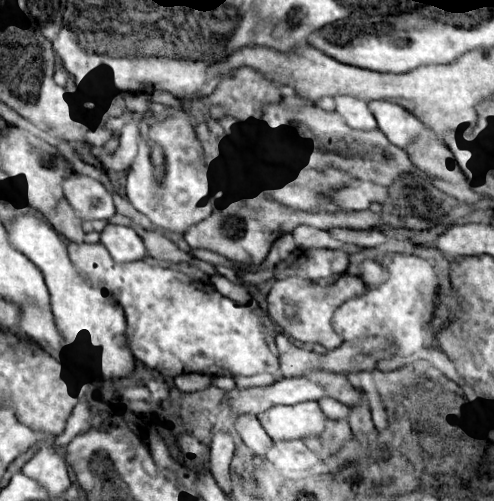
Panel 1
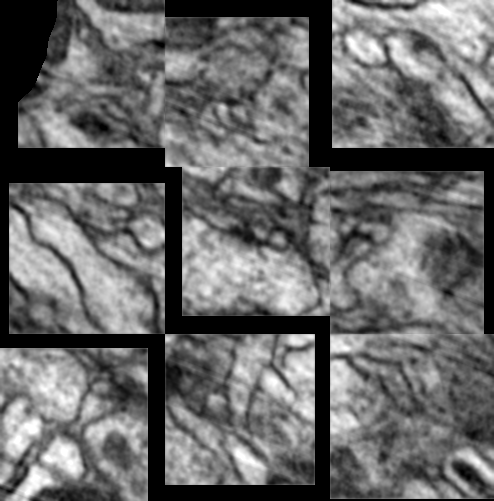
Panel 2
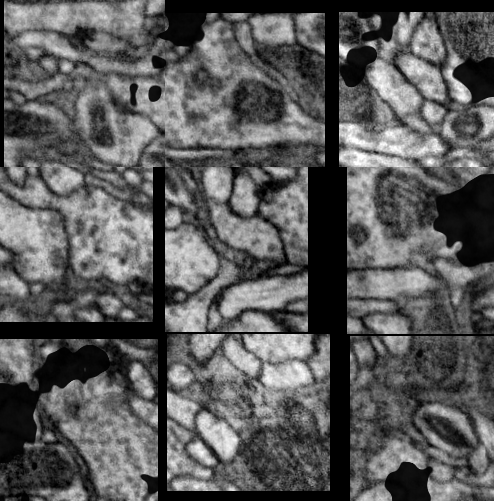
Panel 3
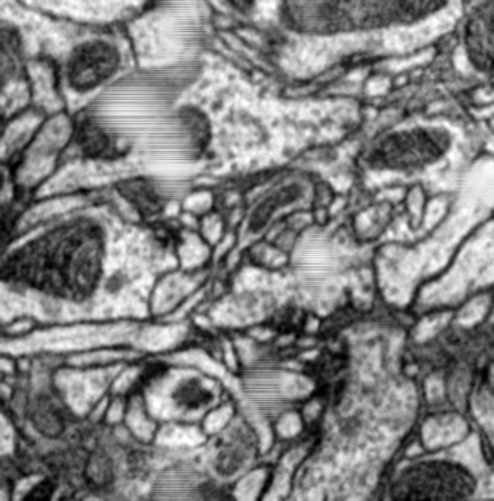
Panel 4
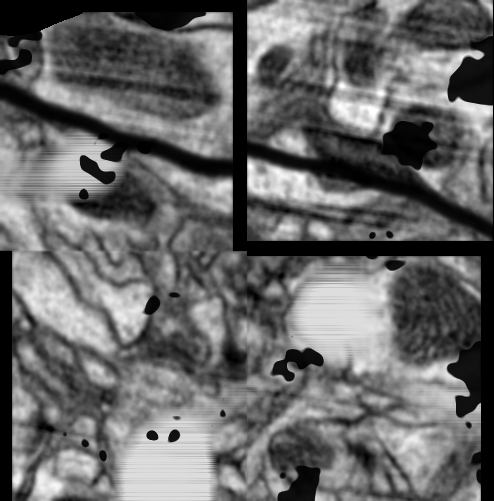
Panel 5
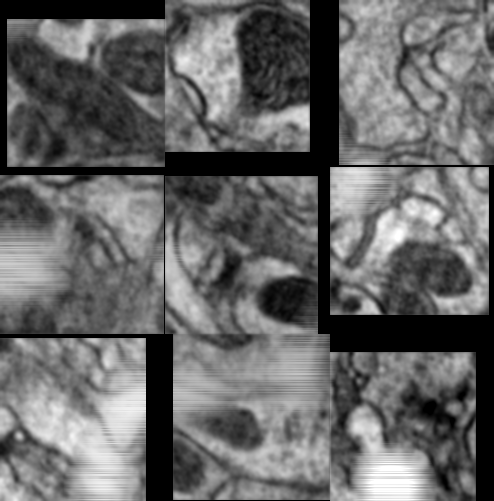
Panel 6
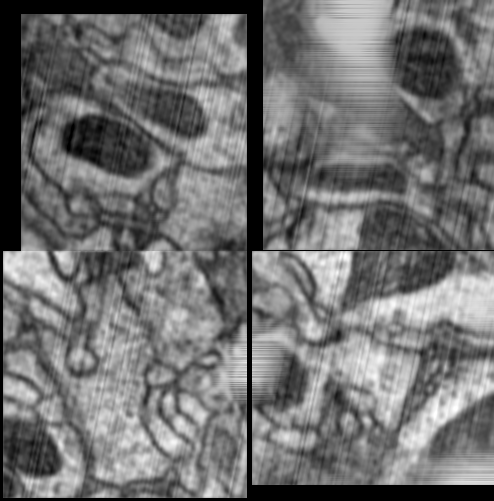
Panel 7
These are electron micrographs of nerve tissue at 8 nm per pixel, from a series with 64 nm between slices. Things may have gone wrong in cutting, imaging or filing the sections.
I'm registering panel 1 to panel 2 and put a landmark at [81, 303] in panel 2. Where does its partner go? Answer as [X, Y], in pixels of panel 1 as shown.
[50, 311]

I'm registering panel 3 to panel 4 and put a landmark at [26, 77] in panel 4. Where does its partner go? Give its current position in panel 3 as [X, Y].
[418, 31]

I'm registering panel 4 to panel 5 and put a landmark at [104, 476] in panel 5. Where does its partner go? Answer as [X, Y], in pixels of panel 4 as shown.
[411, 436]

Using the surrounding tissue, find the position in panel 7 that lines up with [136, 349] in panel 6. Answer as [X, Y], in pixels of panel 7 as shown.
[103, 193]

